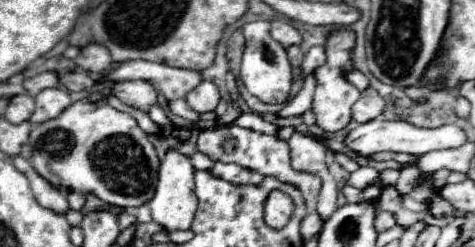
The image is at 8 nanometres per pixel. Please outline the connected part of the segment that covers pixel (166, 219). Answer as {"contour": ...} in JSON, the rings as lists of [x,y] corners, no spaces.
{"contour":[[[169,149],[165,157],[161,159],[161,169],[159,169],[159,183],[155,197],[149,201],[153,221],[163,225],[167,231],[177,231],[177,229],[189,229],[191,221],[197,211],[197,197],[193,193],[195,187],[195,167],[191,165],[191,159],[187,155],[181,155],[175,149]]]}

